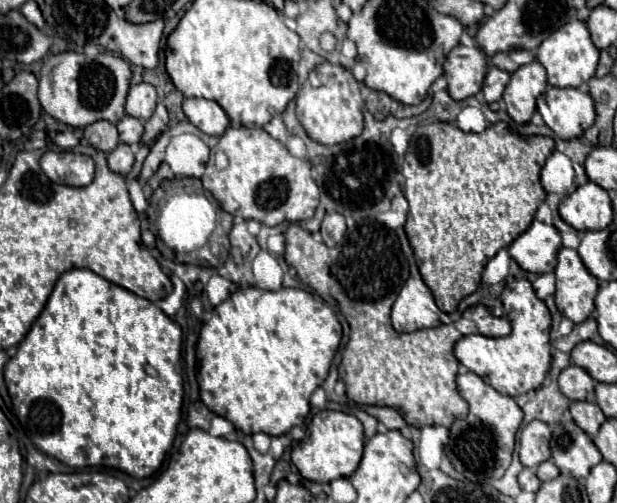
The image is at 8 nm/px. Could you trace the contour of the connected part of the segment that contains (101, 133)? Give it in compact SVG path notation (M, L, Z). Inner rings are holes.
M98 120L84 128L84 140L88 140L100 152L112 152L118 146L118 130L106 120Z

